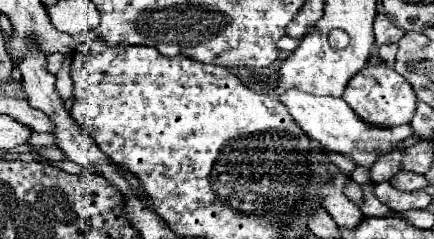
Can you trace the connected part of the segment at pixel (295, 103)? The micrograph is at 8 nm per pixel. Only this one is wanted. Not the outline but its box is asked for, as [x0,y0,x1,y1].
[280,90,412,168]

